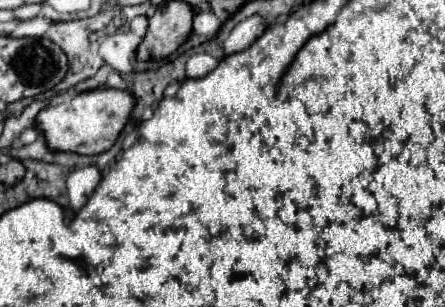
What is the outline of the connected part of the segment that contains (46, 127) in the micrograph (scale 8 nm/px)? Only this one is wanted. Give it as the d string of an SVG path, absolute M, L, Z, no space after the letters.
M91 90L75 96L69 102L61 102L57 106L47 106L45 110L41 110L37 116L37 128L47 136L47 142L53 150L95 156L109 150L115 144L133 108L135 96L129 90Z

